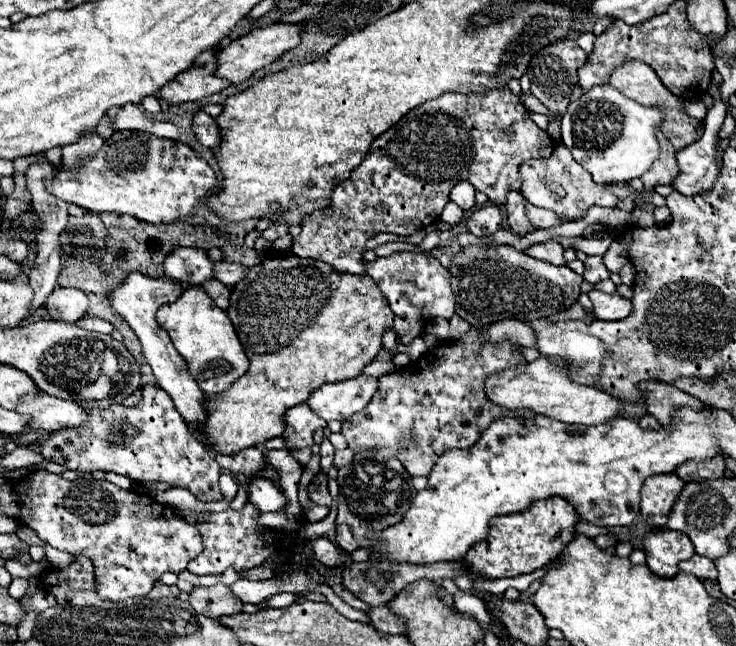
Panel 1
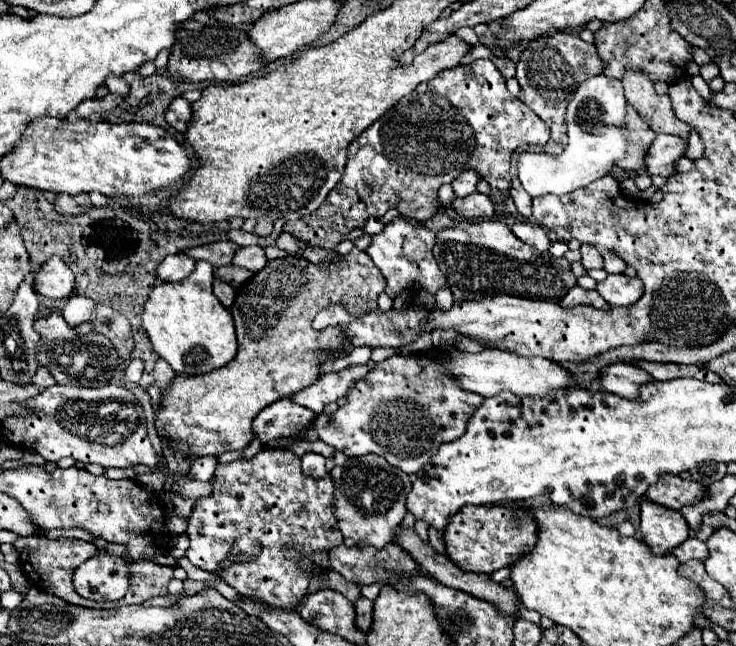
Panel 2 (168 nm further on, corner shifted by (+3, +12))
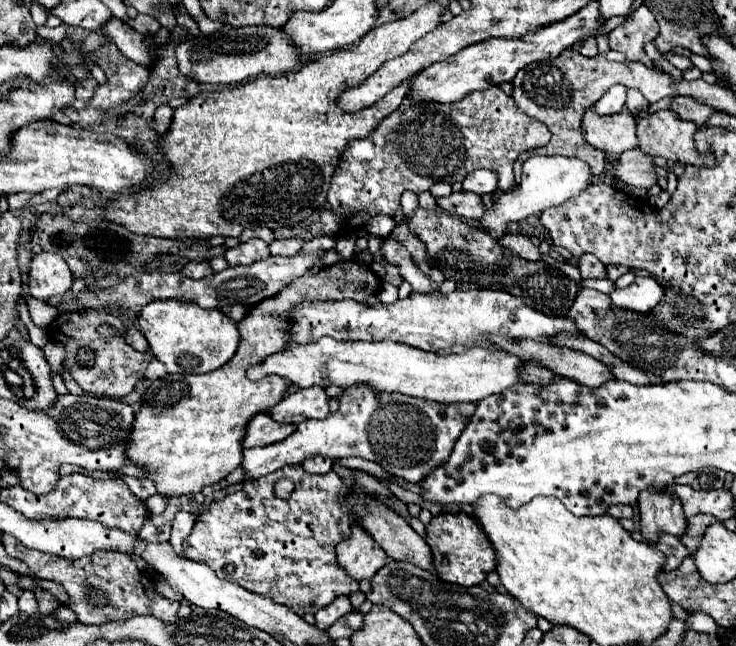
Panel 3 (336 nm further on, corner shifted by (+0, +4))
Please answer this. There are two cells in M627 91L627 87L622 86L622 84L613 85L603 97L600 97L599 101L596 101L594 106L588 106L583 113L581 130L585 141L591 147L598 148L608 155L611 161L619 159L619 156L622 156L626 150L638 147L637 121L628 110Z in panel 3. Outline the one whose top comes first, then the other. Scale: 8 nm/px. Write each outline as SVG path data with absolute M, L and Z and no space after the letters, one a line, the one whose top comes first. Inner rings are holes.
M622 84L613 85L599 101L596 101L593 106L595 111L603 116L618 114L627 106L627 91L627 87Z
M588 106L583 113L581 130L585 141L598 148L609 160L619 159L626 150L638 147L637 121L624 106L615 115L600 115L595 107Z

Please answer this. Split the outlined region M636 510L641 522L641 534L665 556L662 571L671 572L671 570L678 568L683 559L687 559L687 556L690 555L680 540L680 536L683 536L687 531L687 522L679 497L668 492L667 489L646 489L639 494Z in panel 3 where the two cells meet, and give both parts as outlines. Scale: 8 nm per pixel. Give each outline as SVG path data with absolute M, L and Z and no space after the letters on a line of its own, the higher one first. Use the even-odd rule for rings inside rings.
M667 489L641 491L636 510L641 522L640 532L654 546L662 534L680 537L687 531L686 514L679 497Z
M660 535L655 547L665 556L665 562L662 565L662 571L664 572L675 570L682 564L683 559L687 559L687 556L690 555L690 552L681 543L680 537L672 535Z

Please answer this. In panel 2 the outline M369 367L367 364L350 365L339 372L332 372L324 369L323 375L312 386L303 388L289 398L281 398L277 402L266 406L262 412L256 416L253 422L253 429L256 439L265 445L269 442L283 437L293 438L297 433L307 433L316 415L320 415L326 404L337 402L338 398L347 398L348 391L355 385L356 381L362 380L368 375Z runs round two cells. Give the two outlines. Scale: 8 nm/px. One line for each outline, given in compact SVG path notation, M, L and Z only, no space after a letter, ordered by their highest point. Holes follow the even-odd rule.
M367 364L350 365L339 372L324 369L323 375L312 386L303 388L292 395L293 403L309 408L316 415L320 415L326 404L337 402L338 398L347 398L348 391L356 381L362 380L368 375Z
M291 397L281 398L256 416L253 422L255 437L265 445L283 437L293 438L297 433L306 434L315 416L309 408L293 403Z

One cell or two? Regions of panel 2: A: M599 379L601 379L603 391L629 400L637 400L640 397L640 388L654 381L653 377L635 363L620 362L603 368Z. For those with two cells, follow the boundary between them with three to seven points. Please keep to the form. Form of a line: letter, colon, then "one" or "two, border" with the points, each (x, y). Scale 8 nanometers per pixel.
A: one

